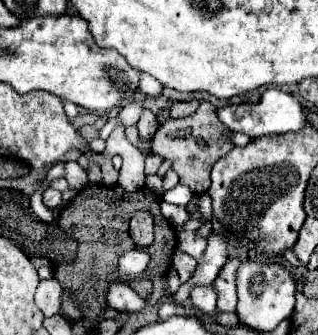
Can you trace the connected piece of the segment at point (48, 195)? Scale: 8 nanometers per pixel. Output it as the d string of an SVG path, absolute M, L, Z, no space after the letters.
M46 190L42 194L42 202L48 206L48 208L60 208L64 202L62 202L62 194L58 190Z

